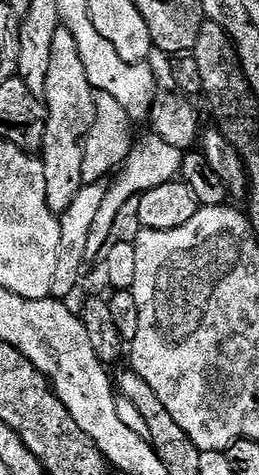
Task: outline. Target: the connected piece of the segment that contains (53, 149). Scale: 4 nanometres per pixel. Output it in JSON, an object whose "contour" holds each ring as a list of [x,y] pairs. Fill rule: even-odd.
{"contour":[[[62,27],[54,35],[54,51],[50,55],[50,71],[44,84],[48,122],[42,160],[46,171],[46,203],[50,211],[61,215],[67,211],[78,195],[82,179],[82,155],[84,140],[88,138],[90,127],[94,123],[96,110],[96,93],[87,78],[86,67],[83,66],[78,43],[68,28]]]}

